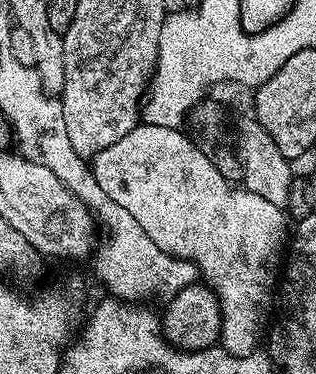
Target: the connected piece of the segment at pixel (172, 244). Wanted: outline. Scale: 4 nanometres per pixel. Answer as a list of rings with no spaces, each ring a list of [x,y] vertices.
[[[164,122],[152,123],[156,124],[137,124],[126,138],[118,138],[114,146],[106,146],[106,150],[91,157],[94,178],[119,206],[131,213],[159,250],[195,265],[197,273],[220,299],[219,343],[230,354],[248,356],[261,347],[270,324],[268,311],[272,304],[274,308],[274,293],[282,272],[282,253],[286,248],[285,209],[222,178],[211,156],[191,135],[183,136],[178,129],[167,128]]]

